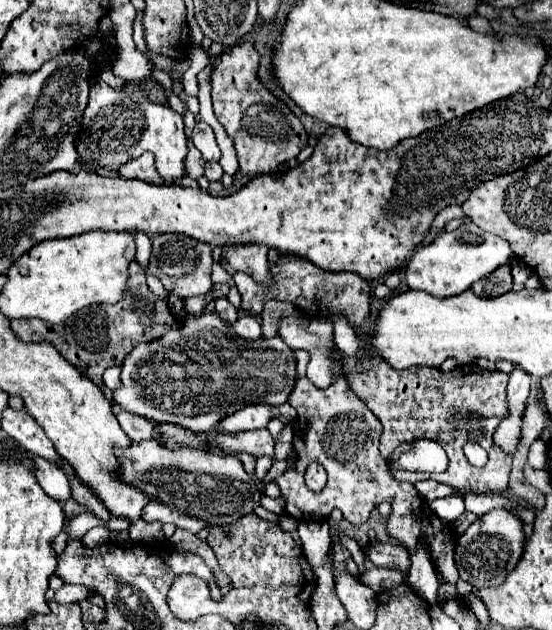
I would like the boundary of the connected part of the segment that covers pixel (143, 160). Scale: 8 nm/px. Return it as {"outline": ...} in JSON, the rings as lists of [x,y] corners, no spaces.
{"outline":[[[144,153],[138,159],[132,159],[132,161],[124,163],[120,167],[120,175],[124,179],[140,179],[140,181],[148,181],[148,183],[154,183],[154,185],[164,185],[162,177],[156,171],[152,153]]]}

